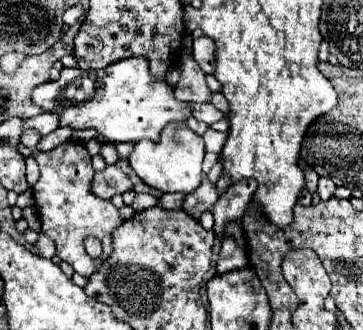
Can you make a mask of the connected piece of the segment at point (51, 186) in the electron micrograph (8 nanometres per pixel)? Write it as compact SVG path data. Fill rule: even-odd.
M67 141L51 151L35 153L35 161L39 163L41 177L33 185L33 199L39 219L43 223L43 233L55 241L57 255L61 257L61 261L69 263L75 269L75 273L89 277L113 251L111 233L123 223L119 217L119 209L111 201L99 199L91 193L89 187L95 171L91 167L91 155L87 153L83 143ZM89 235L101 239L103 243L103 253L99 259L89 257L81 243L81 239Z

